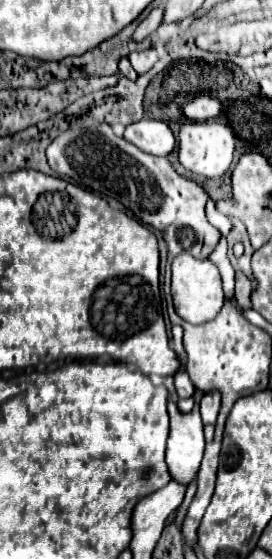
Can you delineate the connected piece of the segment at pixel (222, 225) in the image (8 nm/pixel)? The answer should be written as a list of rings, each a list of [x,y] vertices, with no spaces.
[[[210,199],[208,205],[206,205],[206,217],[208,217],[208,221],[222,233],[222,237],[226,237],[226,235],[232,231],[232,219],[226,217],[226,215],[222,215],[222,213],[218,213],[212,199]]]

